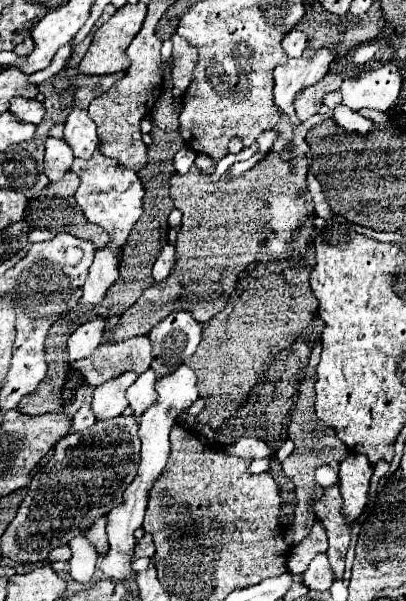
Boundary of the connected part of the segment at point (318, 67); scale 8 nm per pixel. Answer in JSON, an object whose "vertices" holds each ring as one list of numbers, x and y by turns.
{"vertices":[[320,47,312,57,286,57,284,65,274,69,274,103,292,123,300,123,294,113,294,95,320,81,334,61,334,55,328,47]]}

